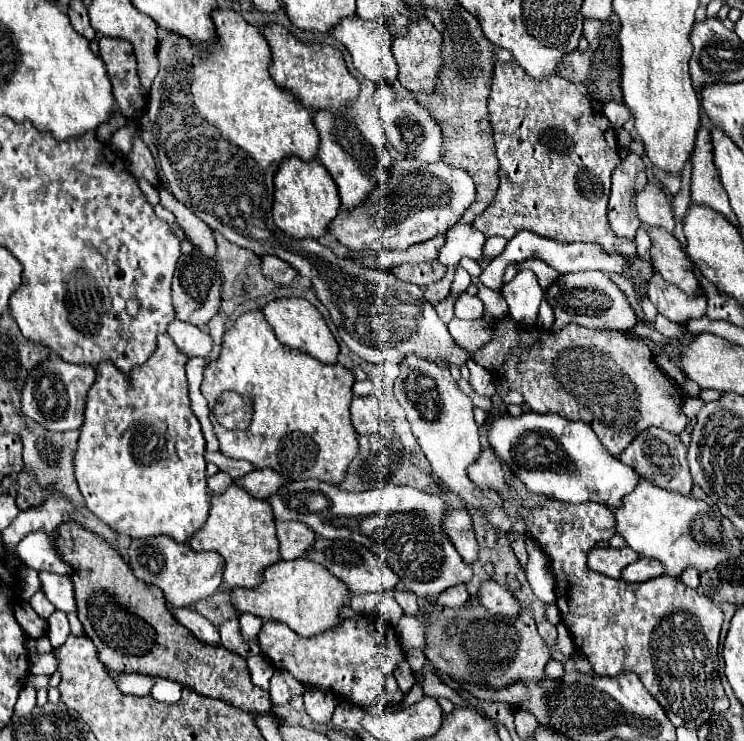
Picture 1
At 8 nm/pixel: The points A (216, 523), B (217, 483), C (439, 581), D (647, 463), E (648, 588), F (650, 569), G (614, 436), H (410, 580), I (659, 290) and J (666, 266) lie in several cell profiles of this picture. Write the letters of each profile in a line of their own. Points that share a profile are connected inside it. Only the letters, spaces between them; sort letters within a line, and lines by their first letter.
A
B
C H
D
E
F
G
I
J

